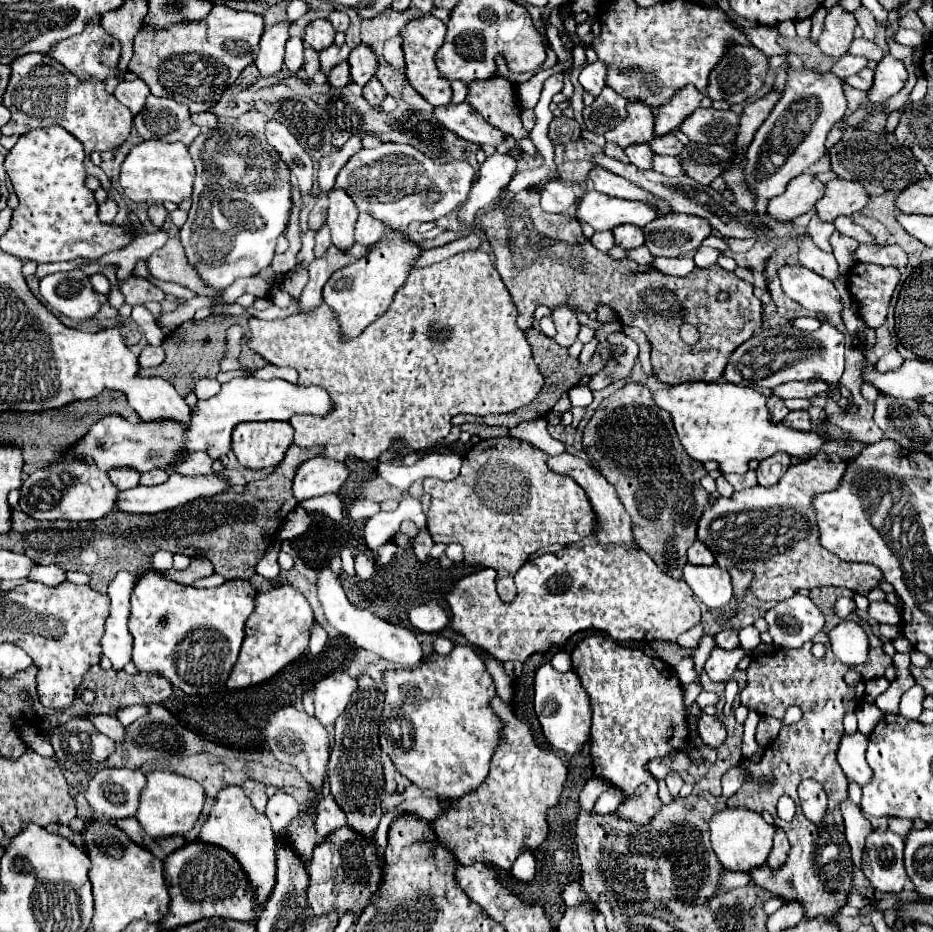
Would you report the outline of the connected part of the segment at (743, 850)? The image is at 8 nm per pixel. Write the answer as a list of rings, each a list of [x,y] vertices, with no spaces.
[[[723,809],[713,815],[709,827],[713,851],[727,871],[751,873],[753,869],[763,867],[767,863],[769,853],[773,849],[775,827],[765,823],[765,819],[759,813],[753,813],[749,809]]]

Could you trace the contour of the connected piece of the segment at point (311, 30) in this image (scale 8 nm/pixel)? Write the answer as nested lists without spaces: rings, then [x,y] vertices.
[[[317,19],[305,27],[303,41],[315,51],[327,49],[329,45],[333,45],[333,39],[335,39],[335,29],[327,19]]]

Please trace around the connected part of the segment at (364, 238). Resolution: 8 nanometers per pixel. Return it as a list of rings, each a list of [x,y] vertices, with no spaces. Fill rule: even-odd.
[[[359,213],[359,219],[355,223],[355,241],[361,245],[373,245],[373,241],[379,241],[383,235],[385,225],[371,217],[369,213]]]

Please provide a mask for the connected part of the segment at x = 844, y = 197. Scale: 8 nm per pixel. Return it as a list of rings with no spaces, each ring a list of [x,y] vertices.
[[[833,179],[827,183],[825,195],[817,201],[815,211],[821,221],[831,223],[841,215],[849,217],[849,215],[861,211],[865,207],[867,199],[869,199],[869,195],[859,183],[845,181],[845,179]]]

